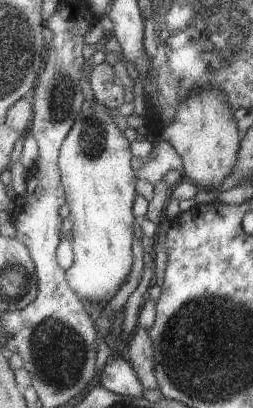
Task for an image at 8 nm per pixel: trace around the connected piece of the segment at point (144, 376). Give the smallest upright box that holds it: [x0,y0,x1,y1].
[127,324,158,390]

